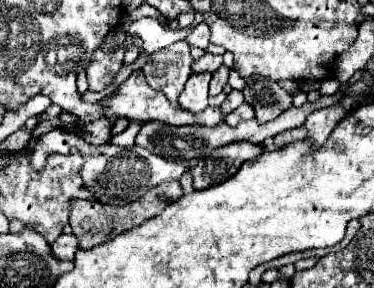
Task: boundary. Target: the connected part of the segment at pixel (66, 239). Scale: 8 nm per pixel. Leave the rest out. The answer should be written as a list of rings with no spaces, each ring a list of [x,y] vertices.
[[[60,235],[54,243],[52,243],[52,253],[62,259],[62,261],[72,261],[74,253],[78,251],[78,239],[74,235]]]

